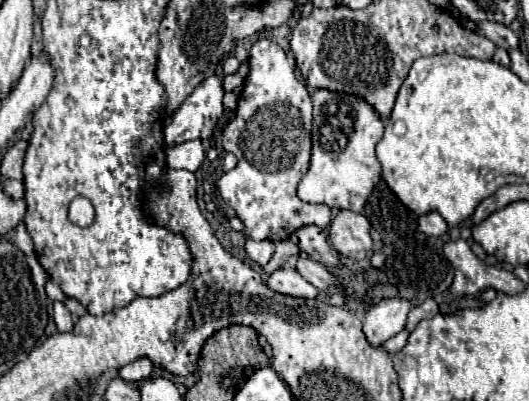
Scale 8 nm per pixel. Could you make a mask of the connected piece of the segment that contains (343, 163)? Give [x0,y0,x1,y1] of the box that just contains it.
[299,90,383,212]

